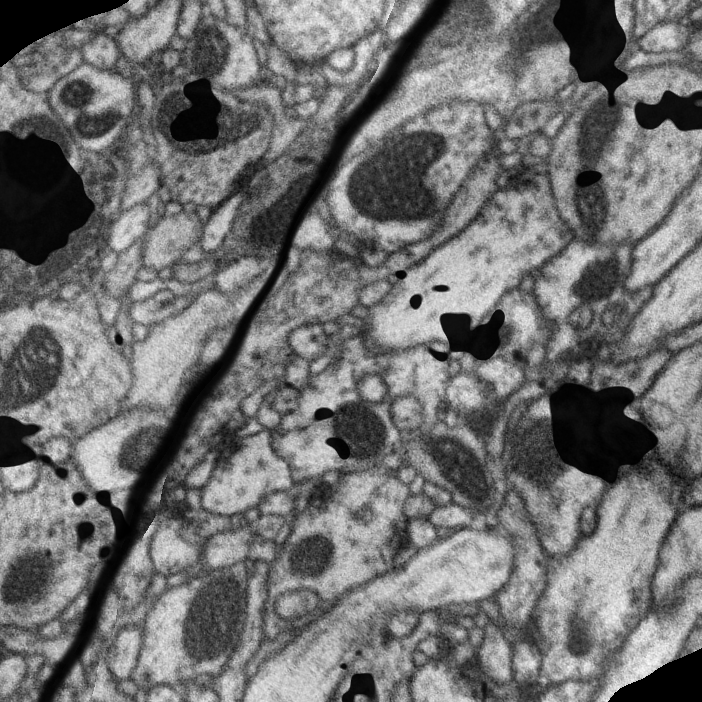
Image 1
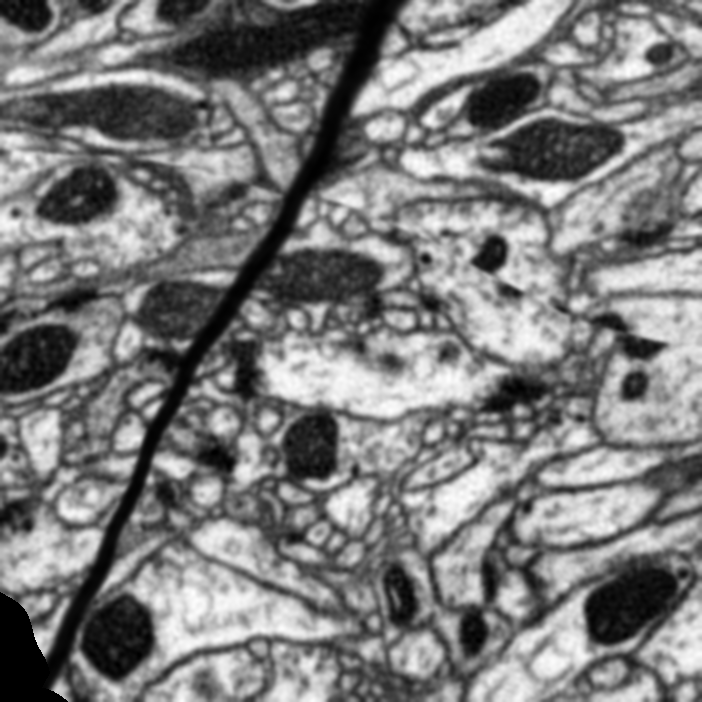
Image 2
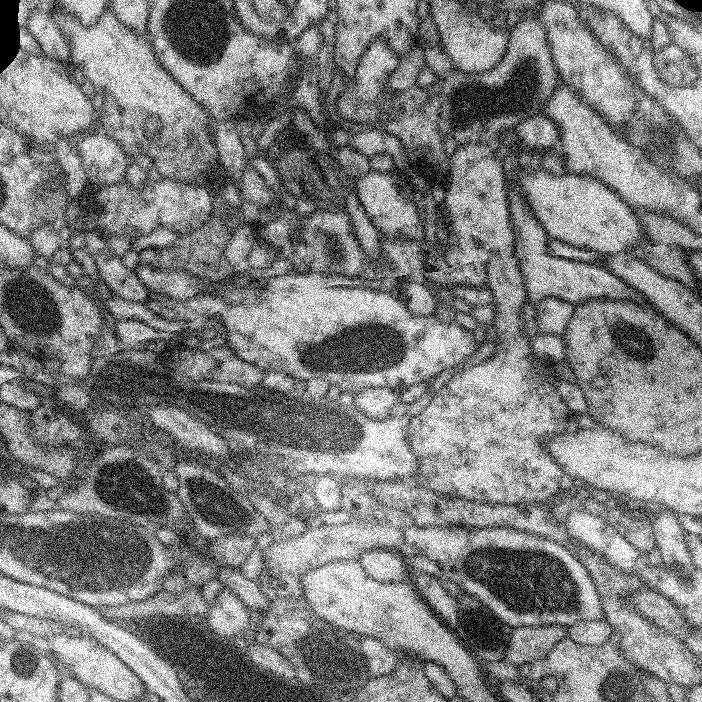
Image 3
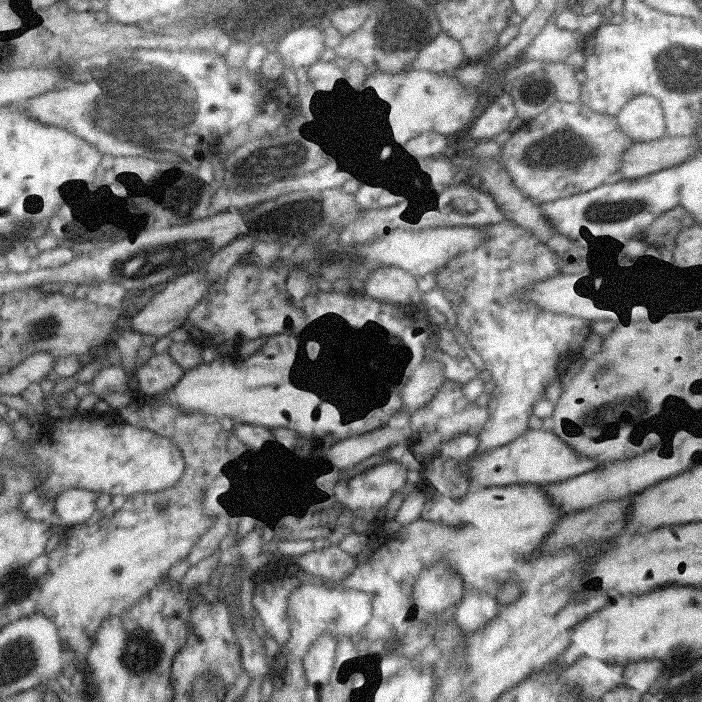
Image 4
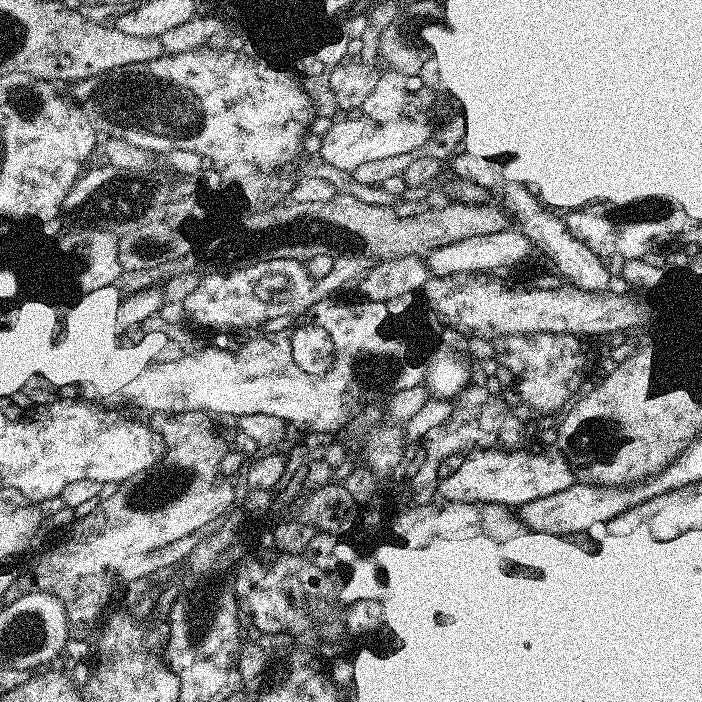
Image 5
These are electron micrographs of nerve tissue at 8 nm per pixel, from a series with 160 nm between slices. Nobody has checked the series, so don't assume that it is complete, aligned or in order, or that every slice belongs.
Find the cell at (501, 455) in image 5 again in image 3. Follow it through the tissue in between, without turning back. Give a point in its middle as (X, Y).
(574, 280)

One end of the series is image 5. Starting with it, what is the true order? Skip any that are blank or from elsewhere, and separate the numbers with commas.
5, 4, 3, 2, 1

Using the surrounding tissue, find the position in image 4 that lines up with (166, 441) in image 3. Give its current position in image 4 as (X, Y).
(210, 245)

